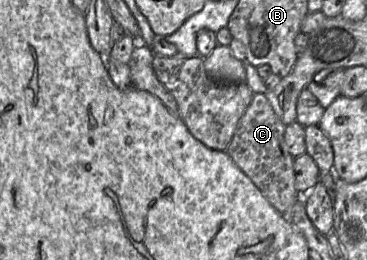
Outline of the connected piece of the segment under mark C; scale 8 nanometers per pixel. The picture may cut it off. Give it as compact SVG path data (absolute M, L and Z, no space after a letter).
M254 93L225 151L276 211L288 217L291 208L303 196L295 188L293 168L295 158L289 153L285 144L285 129L286 125L276 115L266 96Z

